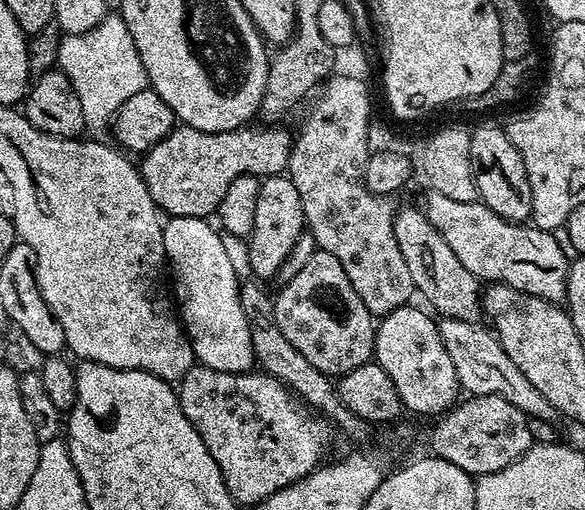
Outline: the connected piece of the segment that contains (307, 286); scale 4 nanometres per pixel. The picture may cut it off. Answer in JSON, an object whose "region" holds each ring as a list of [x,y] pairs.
{"region":[[[317,250],[307,266],[286,284],[273,300],[273,322],[283,330],[283,338],[330,378],[346,376],[351,370],[374,359],[375,317],[363,306],[363,298],[355,294],[347,270],[339,266],[339,258]]]}

